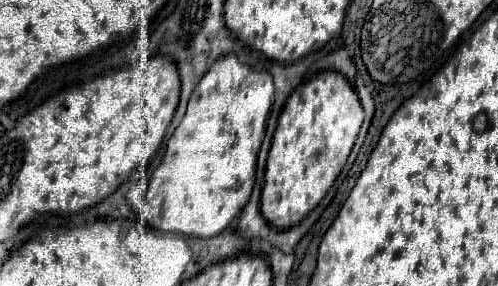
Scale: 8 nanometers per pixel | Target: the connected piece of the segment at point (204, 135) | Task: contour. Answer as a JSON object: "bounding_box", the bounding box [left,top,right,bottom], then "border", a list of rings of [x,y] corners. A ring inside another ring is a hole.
{"bounding_box":[138,52,274,238],"border":[[[234,52],[220,56],[210,70],[196,84],[188,110],[166,144],[166,154],[160,166],[154,170],[144,204],[138,214],[152,226],[164,232],[180,232],[196,238],[212,238],[230,226],[244,204],[250,198],[254,186],[256,158],[264,140],[266,118],[274,100],[274,82],[270,72],[256,72],[248,64],[242,64]]]}

